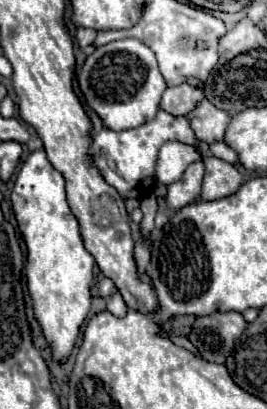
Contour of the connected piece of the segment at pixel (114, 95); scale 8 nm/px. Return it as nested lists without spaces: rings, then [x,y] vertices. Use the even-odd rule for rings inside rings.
[[[121,39],[97,47],[85,59],[77,81],[87,105],[111,131],[135,129],[151,121],[159,111],[159,101],[167,87],[163,75],[159,73],[153,51],[139,39]]]

